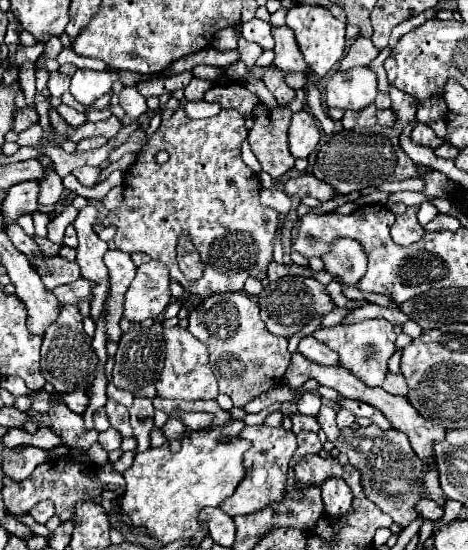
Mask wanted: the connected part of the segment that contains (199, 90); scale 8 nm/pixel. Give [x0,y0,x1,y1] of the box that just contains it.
[184,78,214,102]

